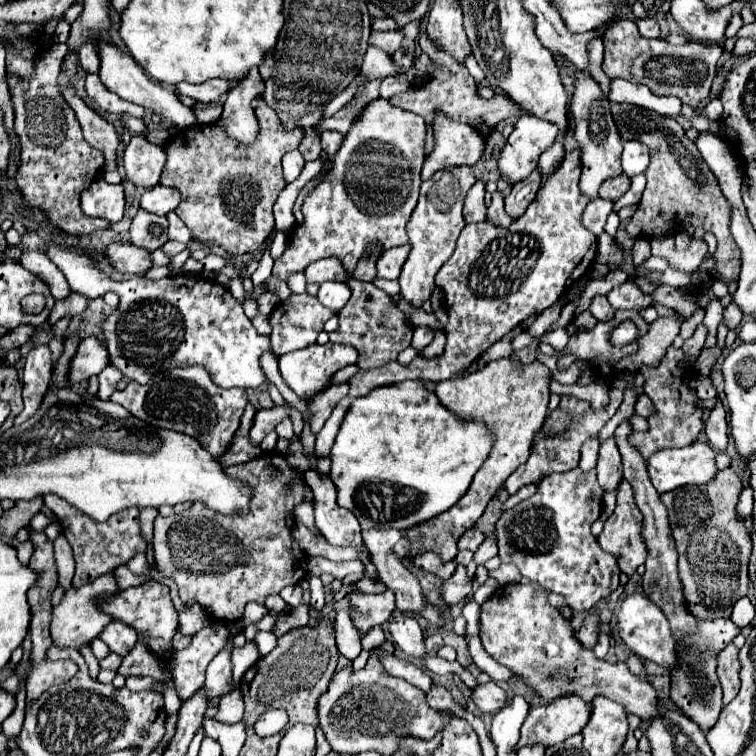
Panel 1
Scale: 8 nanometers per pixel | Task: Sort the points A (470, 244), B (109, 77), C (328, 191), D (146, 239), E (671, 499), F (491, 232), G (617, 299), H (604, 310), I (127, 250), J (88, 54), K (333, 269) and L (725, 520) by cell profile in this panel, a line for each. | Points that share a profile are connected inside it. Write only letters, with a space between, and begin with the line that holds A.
A F
B
C
D
E L
G
H
I
J
K

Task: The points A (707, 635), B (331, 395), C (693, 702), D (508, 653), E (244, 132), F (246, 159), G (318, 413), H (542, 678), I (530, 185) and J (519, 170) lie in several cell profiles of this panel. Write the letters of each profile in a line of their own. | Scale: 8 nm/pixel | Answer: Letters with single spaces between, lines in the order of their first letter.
A C
B G
D H
E
F
I
J

